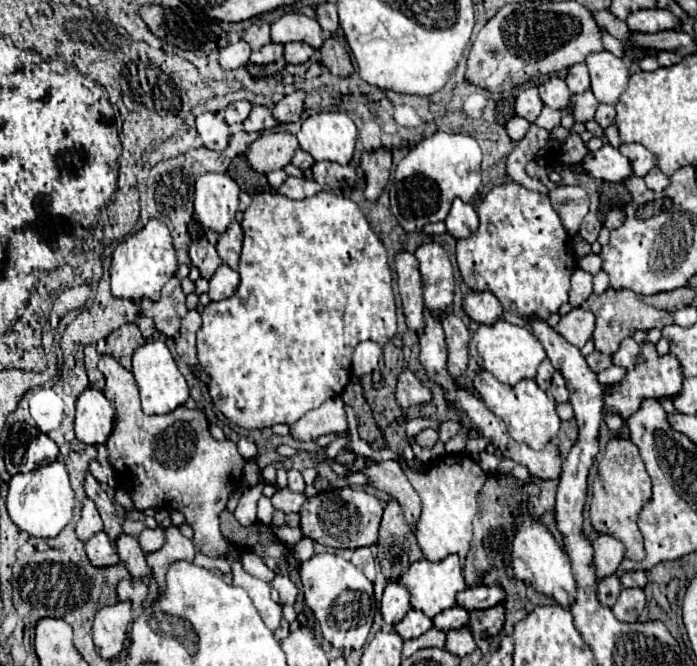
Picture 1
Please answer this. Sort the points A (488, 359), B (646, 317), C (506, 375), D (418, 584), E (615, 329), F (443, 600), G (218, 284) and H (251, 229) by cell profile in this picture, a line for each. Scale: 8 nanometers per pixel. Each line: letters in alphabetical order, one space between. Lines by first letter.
A C
B E
D F
G
H

